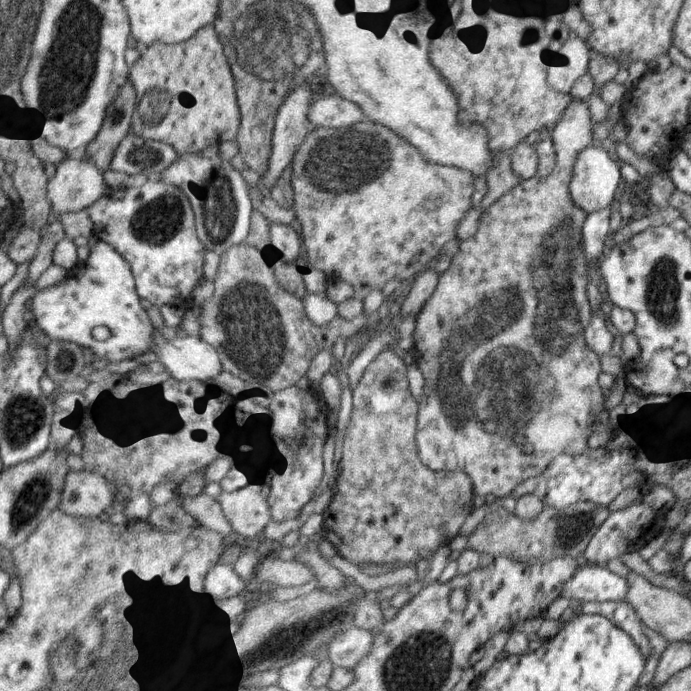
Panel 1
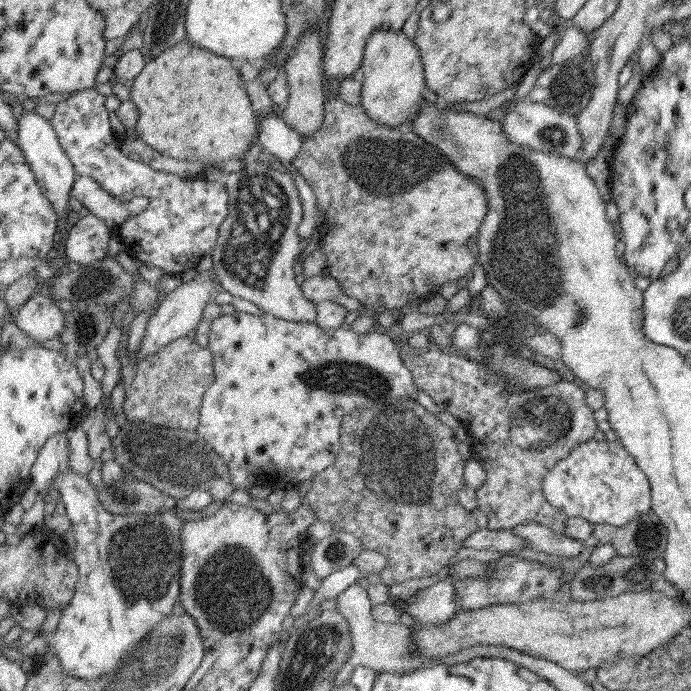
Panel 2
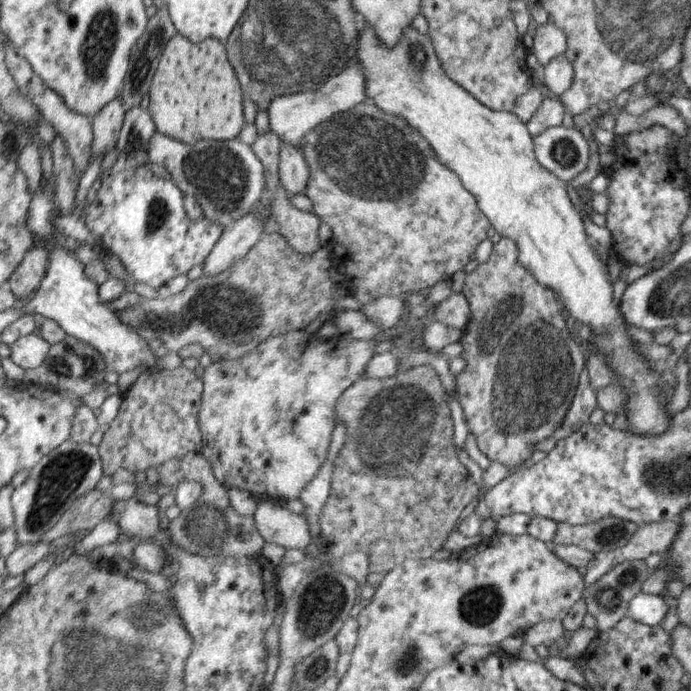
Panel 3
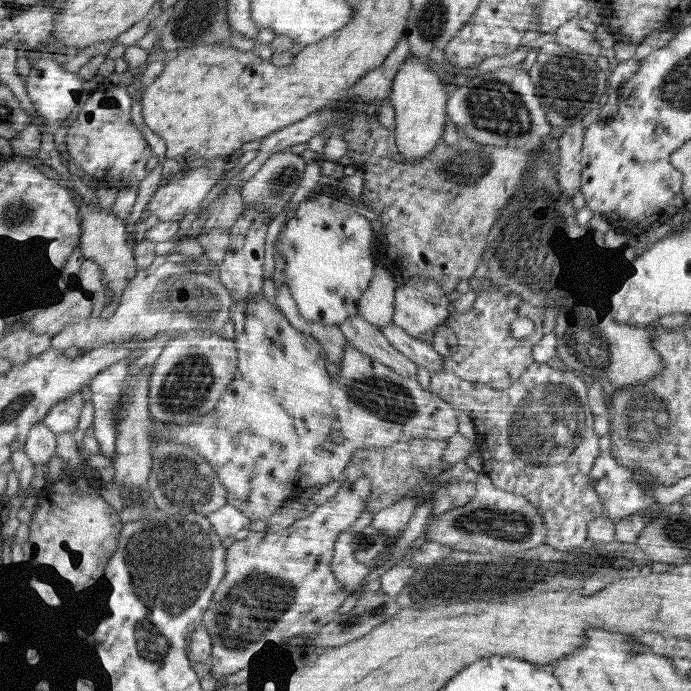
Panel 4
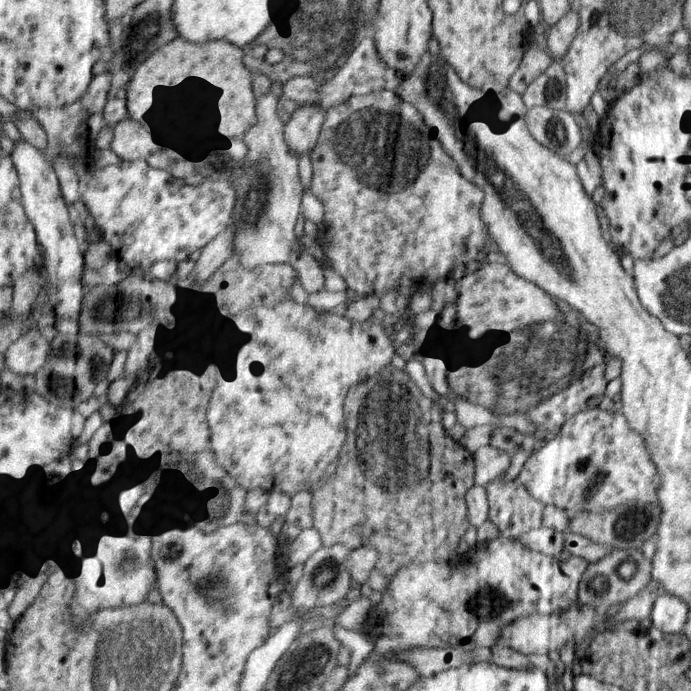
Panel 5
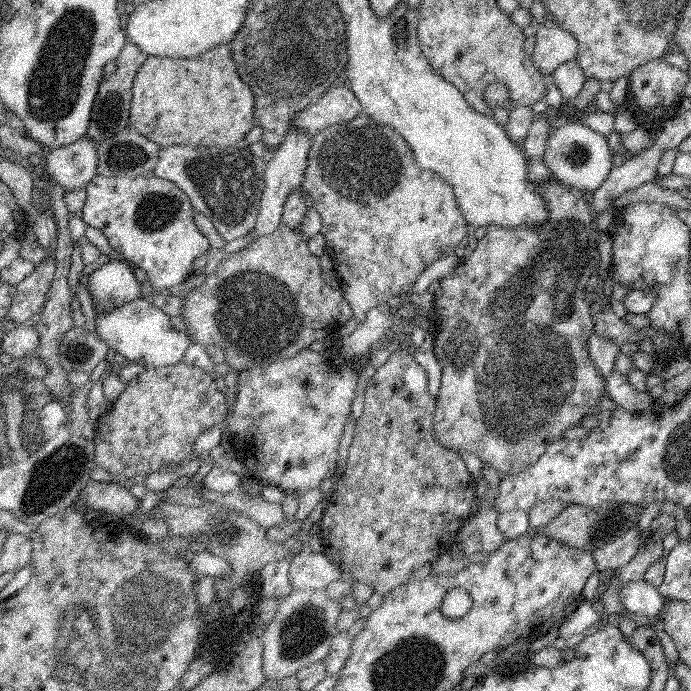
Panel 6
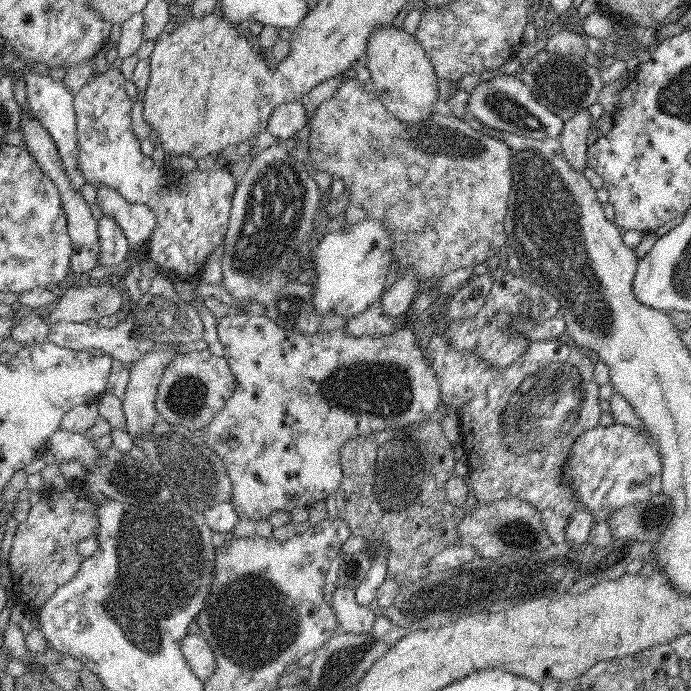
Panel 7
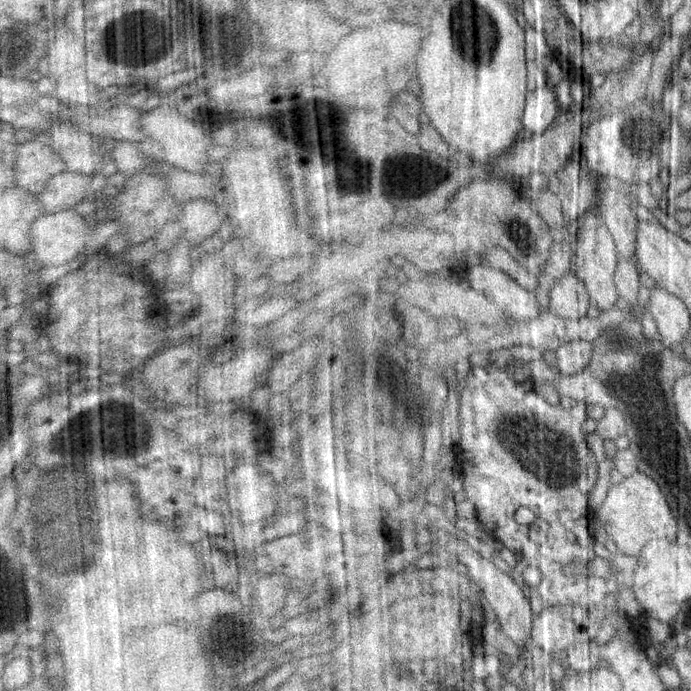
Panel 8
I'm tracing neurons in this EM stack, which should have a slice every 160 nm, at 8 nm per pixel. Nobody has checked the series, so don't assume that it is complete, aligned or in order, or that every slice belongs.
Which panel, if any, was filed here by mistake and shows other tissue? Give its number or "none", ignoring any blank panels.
8

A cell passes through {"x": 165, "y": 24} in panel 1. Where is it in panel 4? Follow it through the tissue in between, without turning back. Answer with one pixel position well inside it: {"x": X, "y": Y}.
{"x": 311, "y": 8}

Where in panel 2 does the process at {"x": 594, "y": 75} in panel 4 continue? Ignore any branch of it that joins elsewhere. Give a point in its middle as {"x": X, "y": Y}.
{"x": 568, "y": 85}

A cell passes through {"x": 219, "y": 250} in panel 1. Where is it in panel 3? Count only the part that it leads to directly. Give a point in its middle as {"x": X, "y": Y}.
{"x": 229, "y": 178}

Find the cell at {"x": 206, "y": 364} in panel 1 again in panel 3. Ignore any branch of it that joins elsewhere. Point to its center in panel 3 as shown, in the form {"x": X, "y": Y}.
{"x": 69, "y": 298}

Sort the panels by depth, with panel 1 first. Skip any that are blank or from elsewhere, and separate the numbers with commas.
1, 6, 3, 5, 2, 7, 4

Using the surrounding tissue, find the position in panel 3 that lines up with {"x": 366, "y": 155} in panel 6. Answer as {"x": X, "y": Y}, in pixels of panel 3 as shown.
{"x": 371, "y": 151}

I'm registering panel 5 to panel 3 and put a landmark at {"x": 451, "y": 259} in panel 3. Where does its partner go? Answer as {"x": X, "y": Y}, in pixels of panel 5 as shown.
{"x": 431, "y": 258}

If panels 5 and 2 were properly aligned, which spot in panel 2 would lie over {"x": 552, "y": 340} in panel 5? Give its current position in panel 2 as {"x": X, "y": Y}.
{"x": 547, "y": 361}

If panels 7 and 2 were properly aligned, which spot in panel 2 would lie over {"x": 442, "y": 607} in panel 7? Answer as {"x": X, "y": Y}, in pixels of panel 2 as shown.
{"x": 445, "y": 585}

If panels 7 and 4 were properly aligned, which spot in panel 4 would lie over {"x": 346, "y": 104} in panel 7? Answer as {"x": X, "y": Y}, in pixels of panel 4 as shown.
{"x": 353, "y": 118}

